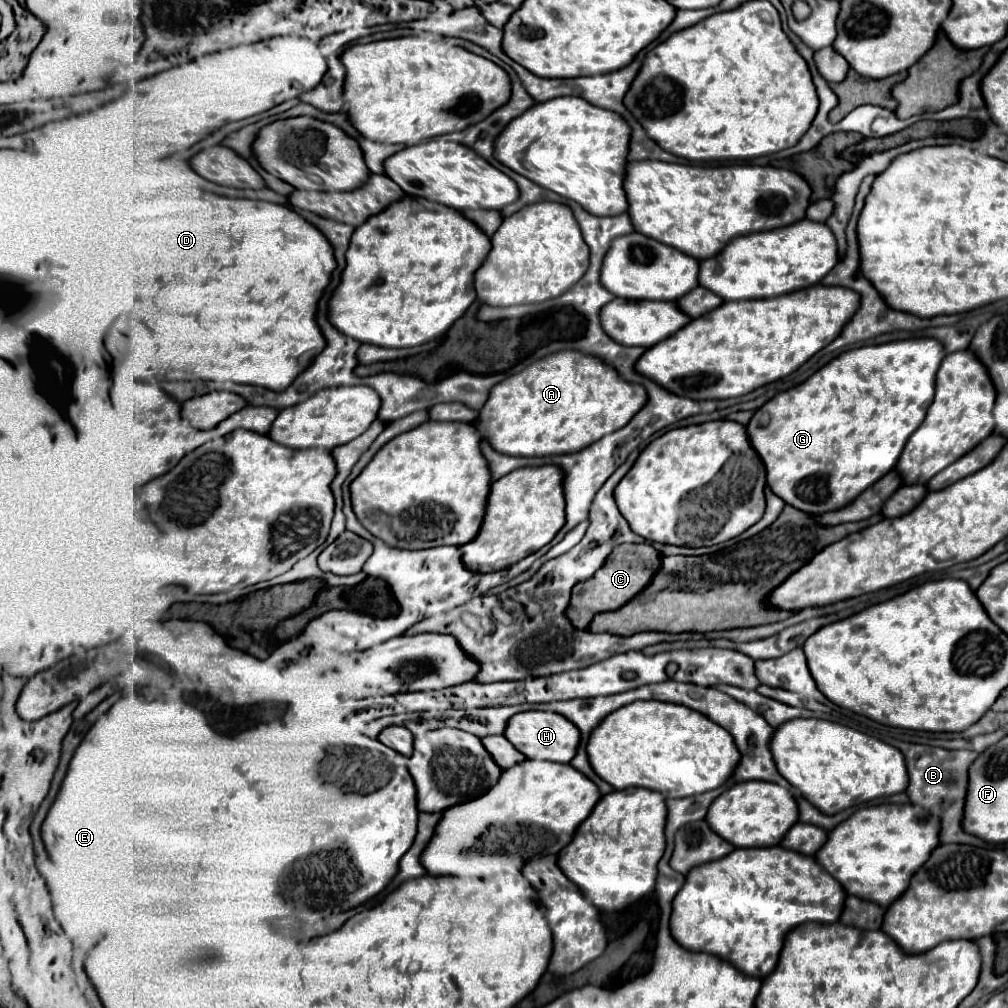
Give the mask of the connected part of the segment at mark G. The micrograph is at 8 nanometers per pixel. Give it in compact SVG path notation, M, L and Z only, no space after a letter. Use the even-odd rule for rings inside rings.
M933 337L867 345L835 357L805 383L791 387L761 409L749 421L749 437L767 467L769 487L789 505L805 513L823 515L837 511L889 473L913 431L923 423L935 397L935 373L945 357L945 347Z

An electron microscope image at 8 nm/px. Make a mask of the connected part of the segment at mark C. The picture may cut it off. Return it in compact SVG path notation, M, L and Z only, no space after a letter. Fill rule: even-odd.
M649 543L619 545L617 549L613 549L613 553L605 561L605 565L589 581L581 581L573 587L567 617L571 619L571 623L577 629L589 629L589 625L597 613L615 611L615 609L623 607L627 601L631 601L637 593L641 593L653 581L659 567L661 567L661 553L653 545L649 545Z

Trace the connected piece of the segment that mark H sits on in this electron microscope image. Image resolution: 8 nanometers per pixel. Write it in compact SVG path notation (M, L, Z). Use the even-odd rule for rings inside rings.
M525 711L517 713L507 721L505 733L513 747L521 751L527 759L541 759L541 761L555 761L555 763L569 763L577 753L579 733L571 721L565 721L559 713L549 711Z

